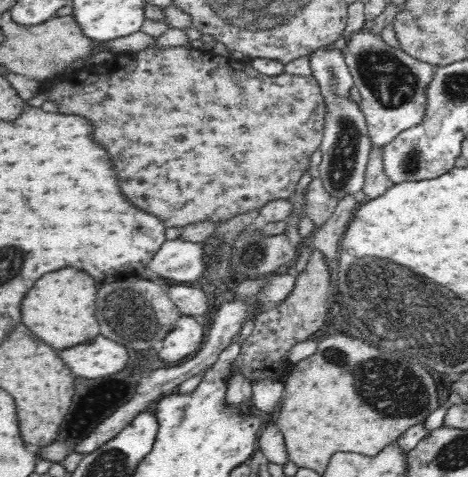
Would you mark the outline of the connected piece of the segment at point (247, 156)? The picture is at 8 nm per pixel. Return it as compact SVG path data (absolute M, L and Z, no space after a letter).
M187 46L165 49L148 47L133 54L122 53L105 64L71 69L55 80L42 83L42 91L48 95L50 107L65 115L80 115L95 125L95 141L99 141L111 153L123 195L139 209L163 219L167 227L183 227L199 221L222 223L237 215L262 208L270 201L291 199L299 180L311 169L311 155L320 148L322 142L325 107L319 84L313 75L295 76L283 73L279 76L267 76L257 72L249 63L231 57L225 58L211 51Z

